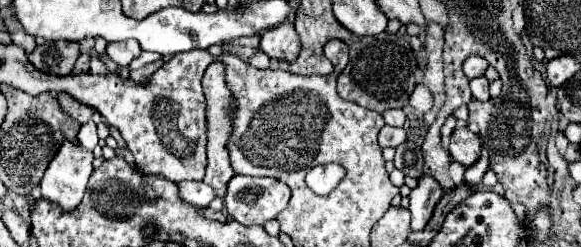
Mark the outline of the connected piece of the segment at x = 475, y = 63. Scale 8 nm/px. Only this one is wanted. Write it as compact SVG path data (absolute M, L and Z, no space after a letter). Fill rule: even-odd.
M469 55L465 59L465 63L463 63L463 73L467 75L467 79L475 79L475 77L483 77L485 71L487 71L487 67L489 67L489 63L483 57Z

